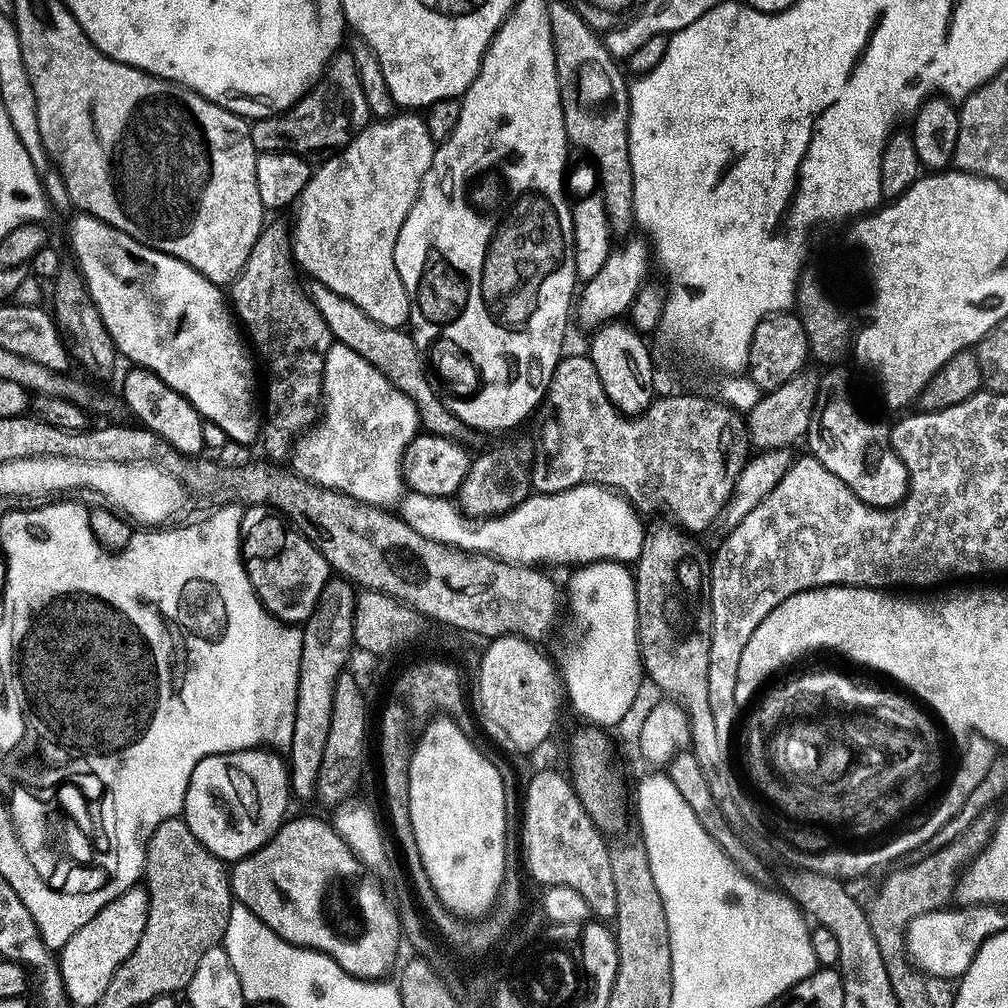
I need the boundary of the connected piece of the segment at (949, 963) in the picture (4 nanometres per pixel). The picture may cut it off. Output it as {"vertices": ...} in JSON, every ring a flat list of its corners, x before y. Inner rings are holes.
{"vertices":[[975,907,952,909,943,908,918,915,905,930,905,949,910,962,929,977,958,978,987,939,986,924,976,915]]}

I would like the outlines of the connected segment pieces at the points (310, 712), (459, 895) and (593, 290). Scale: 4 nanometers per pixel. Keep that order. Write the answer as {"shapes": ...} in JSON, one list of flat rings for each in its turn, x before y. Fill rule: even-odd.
{"shapes":[[[340,576,331,577,323,586,319,600,313,605,301,629,300,654,297,657,296,700,293,704,290,758,290,784,293,794,308,802,317,768,326,743,330,723,330,708,337,678,345,664,353,643,353,612,356,590,352,582]],[[451,727,436,728,429,734,428,740,419,741,418,747,412,752,412,773,410,774,410,798,408,799,408,813,410,814,410,834,414,834,414,850,418,858,418,866,423,867,426,873,427,885,435,893,438,901,446,912,453,915,469,918,481,918,489,914,498,896,499,884,503,876,503,848,505,820,502,811,502,787,500,778,493,771,489,761,478,753,471,752,464,744,459,744,457,733]],[[647,239,628,240,625,244,617,243,606,258,606,266,594,274,583,285,578,296,578,312,580,308,580,324,587,330,595,330,605,321,612,322,623,317,634,302,634,294,649,279,648,260,650,264,650,244]]]}

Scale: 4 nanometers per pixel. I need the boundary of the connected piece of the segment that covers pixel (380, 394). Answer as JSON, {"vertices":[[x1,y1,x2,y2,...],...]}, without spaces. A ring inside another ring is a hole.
{"vertices":[[333,342,324,362,322,419,297,439,290,456,290,468,297,476,319,488,332,488,363,504,392,510,406,492,404,452,421,428,420,415,409,396,395,388,369,360,350,350,350,346]]}

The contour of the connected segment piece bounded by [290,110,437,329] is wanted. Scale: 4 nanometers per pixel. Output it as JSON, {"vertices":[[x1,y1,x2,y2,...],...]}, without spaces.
{"vertices":[[404,110,369,122,349,144,329,155,332,157,313,171,294,205,296,225,290,228,293,261,301,269,304,267,312,280,322,282,334,294,342,294,342,298,350,298,354,306,366,310,374,322,387,328,403,329,408,324,410,302,398,266,394,266,394,246,436,150,437,145,428,133,427,119,415,111]]}

